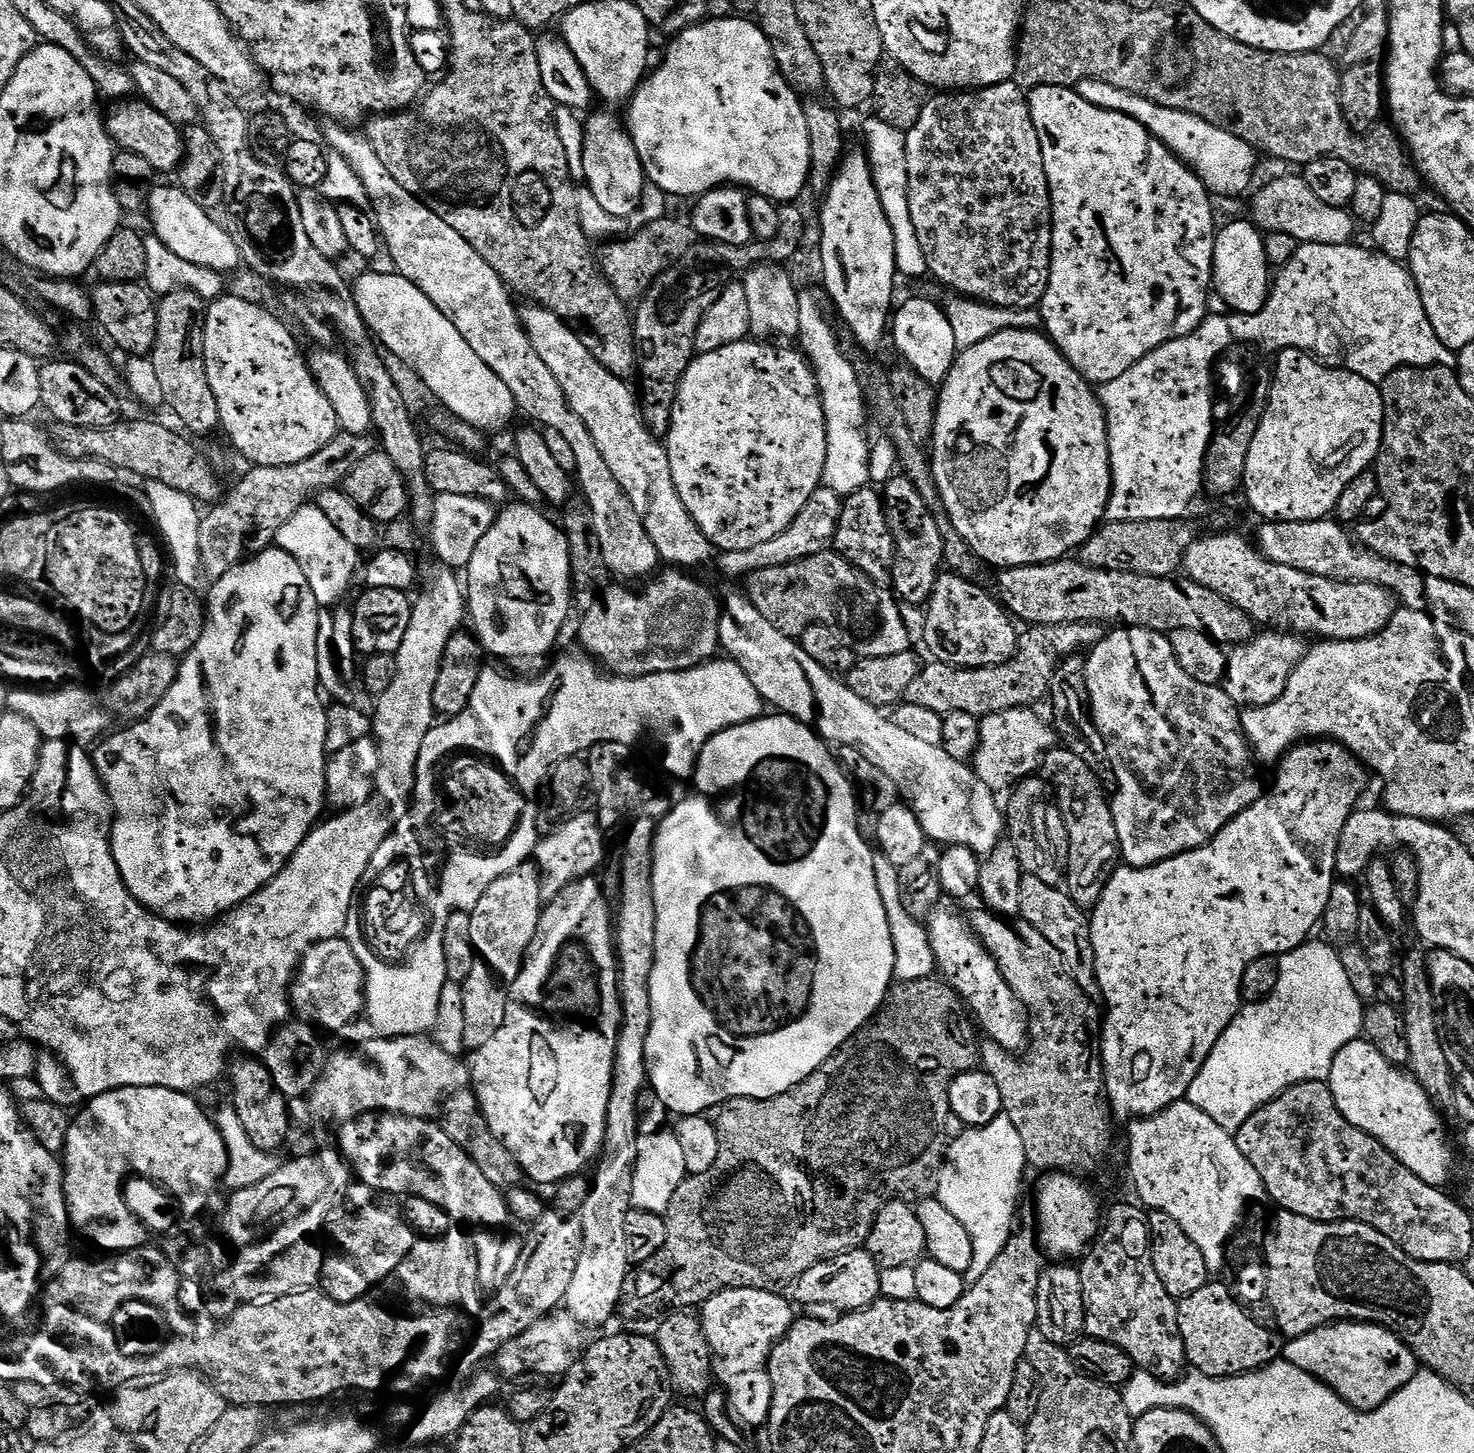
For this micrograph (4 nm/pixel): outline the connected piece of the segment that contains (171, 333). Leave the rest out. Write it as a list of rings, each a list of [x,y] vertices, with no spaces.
[[[179,288],[159,297],[156,313],[158,334],[154,338],[150,359],[154,362],[154,371],[162,385],[162,398],[167,411],[172,411],[180,419],[179,427],[185,433],[193,437],[208,436],[220,428],[220,415],[218,401],[214,399],[214,390],[210,390],[210,378],[206,378],[204,357],[204,319],[208,317],[206,301],[196,292]]]

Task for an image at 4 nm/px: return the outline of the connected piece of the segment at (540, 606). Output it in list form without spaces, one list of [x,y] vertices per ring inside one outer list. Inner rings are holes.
[[[512,502],[501,507],[496,513],[496,520],[490,526],[490,530],[486,530],[482,542],[478,542],[478,546],[474,550],[474,558],[470,558],[468,563],[466,569],[466,575],[468,575],[468,580],[466,576],[466,612],[470,617],[470,624],[472,620],[471,631],[489,657],[497,656],[500,660],[540,660],[543,656],[551,657],[553,655],[552,647],[555,646],[556,639],[559,638],[560,631],[563,630],[564,623],[568,620],[568,611],[572,608],[572,592],[574,593],[570,546],[568,539],[564,537],[563,527],[557,521],[555,524],[554,521],[547,520],[540,511],[541,509],[537,505],[523,502]]]

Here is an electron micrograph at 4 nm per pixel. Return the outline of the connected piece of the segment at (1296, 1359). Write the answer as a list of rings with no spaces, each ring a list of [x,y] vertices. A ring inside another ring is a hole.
[[[1337,1322],[1325,1324],[1314,1329],[1310,1334],[1293,1336],[1285,1343],[1283,1359],[1298,1366],[1298,1370],[1306,1370],[1315,1380],[1320,1380],[1327,1388],[1334,1390],[1350,1406],[1369,1412],[1382,1406],[1402,1386],[1406,1386],[1418,1371],[1416,1355],[1400,1340],[1395,1332],[1380,1324],[1357,1324],[1355,1322]]]

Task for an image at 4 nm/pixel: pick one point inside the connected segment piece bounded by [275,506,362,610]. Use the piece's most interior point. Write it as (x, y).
(329, 562)

